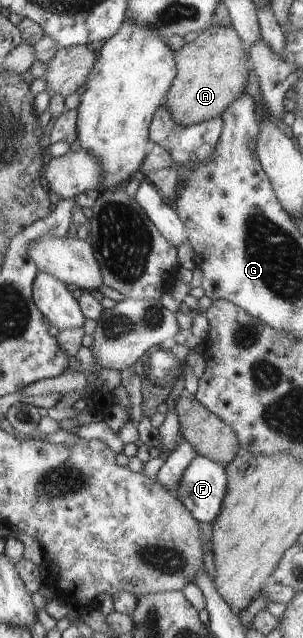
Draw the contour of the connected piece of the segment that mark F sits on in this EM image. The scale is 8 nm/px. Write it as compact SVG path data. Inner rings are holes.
M197 454L184 471L175 493L198 522L212 524L220 516L227 493L225 466Z

